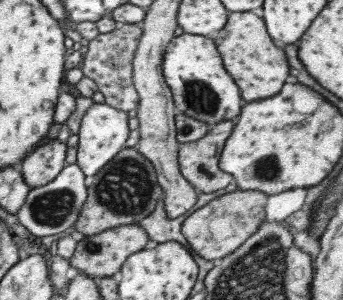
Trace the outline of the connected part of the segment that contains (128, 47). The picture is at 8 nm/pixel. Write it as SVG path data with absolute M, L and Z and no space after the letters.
M142 22L120 23L111 32L99 34L83 49L82 75L96 82L98 90L105 96L105 103L129 115L135 113L139 94L133 85L133 58L142 36Z

